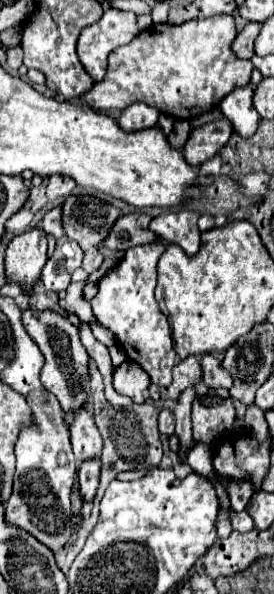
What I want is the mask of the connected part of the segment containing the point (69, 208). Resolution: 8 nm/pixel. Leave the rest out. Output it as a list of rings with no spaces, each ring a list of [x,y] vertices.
[[[68,196],[64,206],[62,206],[62,226],[68,238],[74,238],[80,248],[84,250],[84,260],[82,260],[82,268],[86,272],[94,272],[104,256],[100,252],[100,244],[104,242],[104,238],[108,236],[108,230],[112,228],[112,224],[120,218],[120,210],[114,208],[108,202],[102,202],[100,198],[94,196]]]

